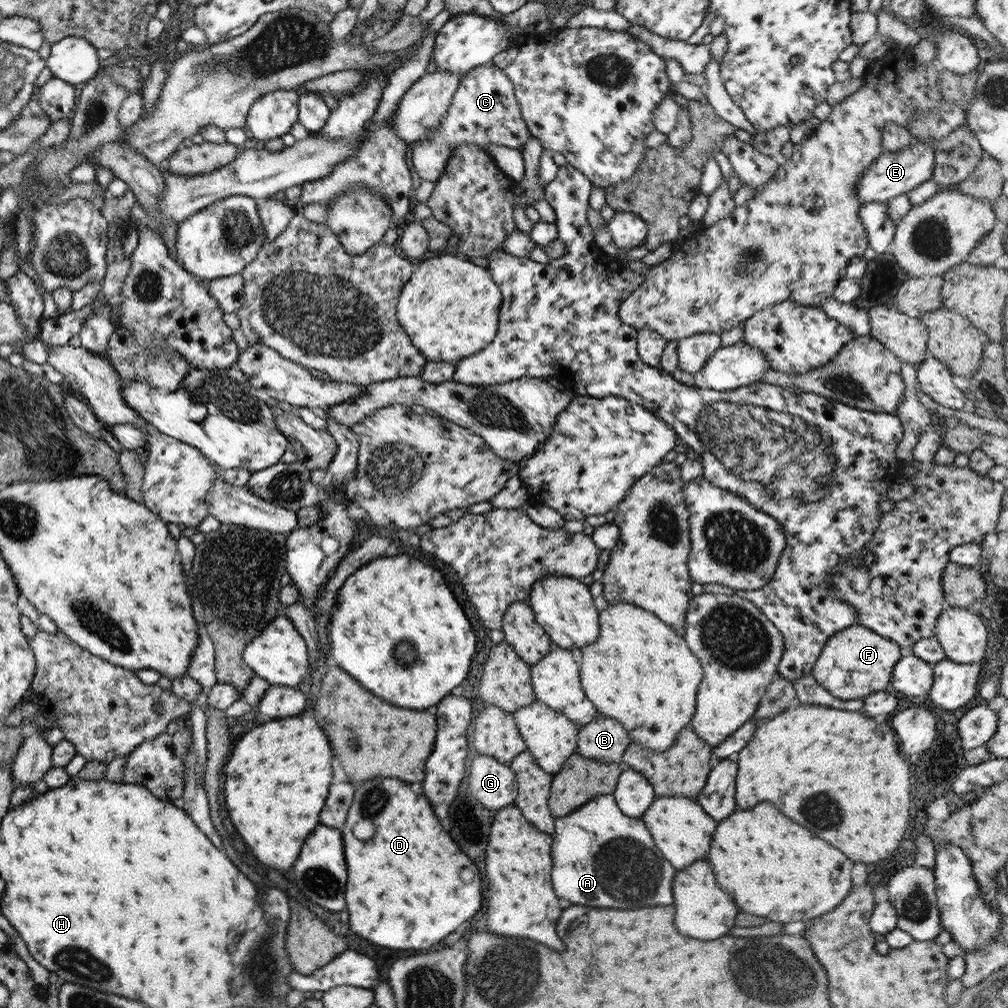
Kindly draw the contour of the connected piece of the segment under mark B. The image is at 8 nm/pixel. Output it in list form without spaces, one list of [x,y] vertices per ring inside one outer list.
[[[597,715],[589,723],[578,727],[576,753],[581,758],[587,758],[593,762],[617,763],[621,766],[621,758],[631,742],[631,738],[620,722],[615,719]]]

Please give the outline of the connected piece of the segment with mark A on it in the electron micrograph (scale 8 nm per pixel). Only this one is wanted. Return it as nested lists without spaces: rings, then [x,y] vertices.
[[[613,794],[599,795],[584,803],[583,806],[579,806],[573,813],[554,818],[550,858],[553,862],[551,864],[551,886],[553,886],[555,896],[565,898],[571,904],[585,904],[585,906],[597,906],[597,908],[643,908],[643,906],[655,906],[655,904],[671,904],[673,902],[673,896],[671,896],[671,880],[673,880],[676,869],[665,860],[665,857],[655,846],[644,822],[639,818],[630,818],[623,815],[615,804]]]

